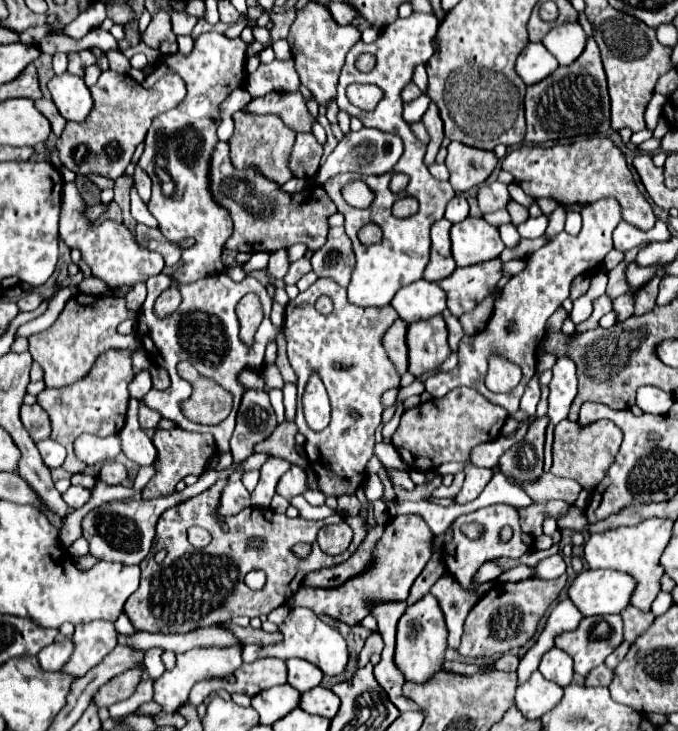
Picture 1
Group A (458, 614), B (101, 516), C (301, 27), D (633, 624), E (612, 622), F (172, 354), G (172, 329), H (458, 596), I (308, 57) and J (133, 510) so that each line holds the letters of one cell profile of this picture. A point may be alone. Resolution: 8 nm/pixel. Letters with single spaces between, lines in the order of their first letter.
A H
B J
C I
D
E
F G

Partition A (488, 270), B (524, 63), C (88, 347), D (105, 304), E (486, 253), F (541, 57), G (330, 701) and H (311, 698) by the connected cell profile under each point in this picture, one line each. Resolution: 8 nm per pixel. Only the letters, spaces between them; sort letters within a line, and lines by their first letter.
A
B F
C D
E
G H

